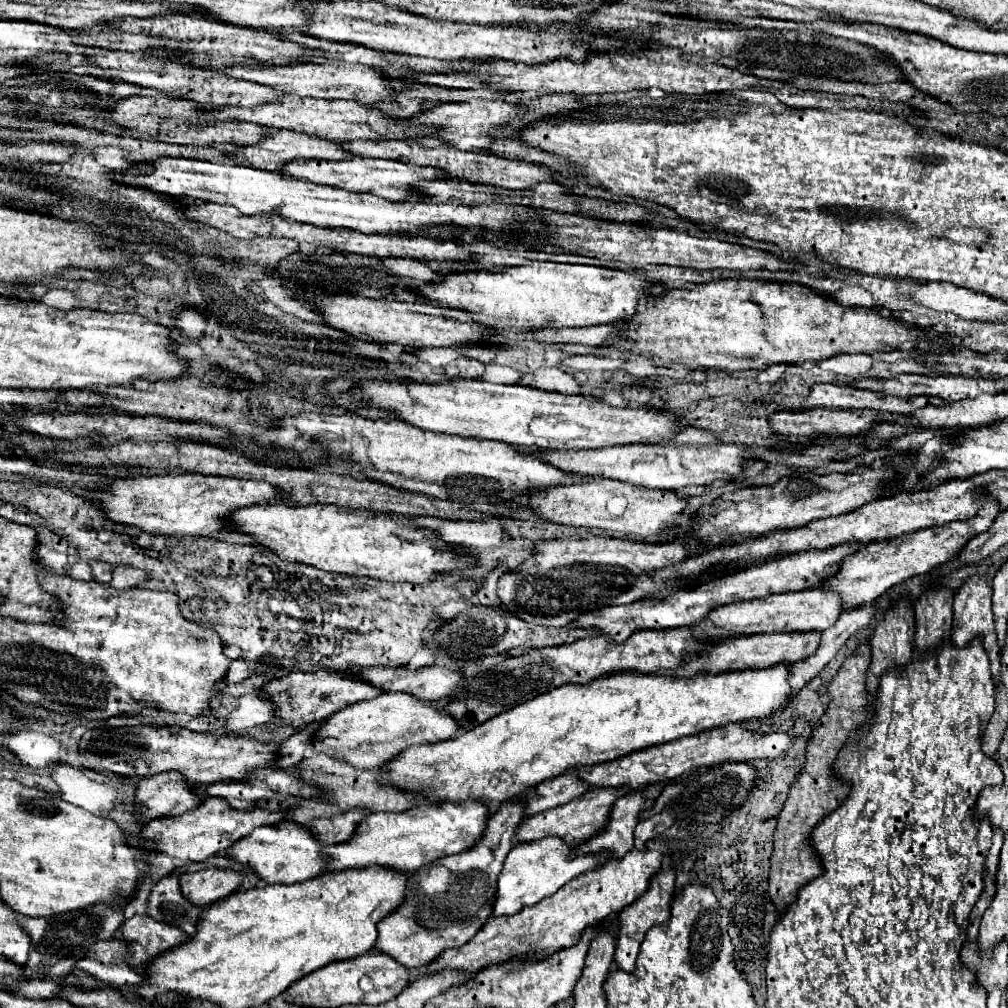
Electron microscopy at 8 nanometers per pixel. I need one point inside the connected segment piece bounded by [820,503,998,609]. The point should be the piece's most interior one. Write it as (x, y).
(880, 566)

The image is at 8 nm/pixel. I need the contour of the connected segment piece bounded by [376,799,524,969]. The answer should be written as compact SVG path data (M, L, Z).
M508 799L500 803L498 811L492 815L492 823L488 823L488 835L484 835L484 843L480 843L480 847L438 859L438 863L448 867L452 873L450 889L438 895L420 893L420 897L418 893L406 893L404 907L398 907L396 913L378 923L376 947L398 959L404 967L416 969L430 965L450 947L466 945L494 913L496 881L504 867L504 859L512 849L512 837L520 821L524 821L522 801Z

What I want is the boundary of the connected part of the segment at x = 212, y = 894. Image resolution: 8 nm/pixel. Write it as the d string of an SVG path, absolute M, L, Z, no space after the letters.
M208 867L198 873L182 873L180 887L192 903L214 903L234 893L244 881L244 873L222 867Z

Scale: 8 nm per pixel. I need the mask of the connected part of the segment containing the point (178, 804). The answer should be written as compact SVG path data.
M164 771L150 779L138 781L136 807L142 819L156 819L164 815L180 815L198 807L204 801L180 771Z

